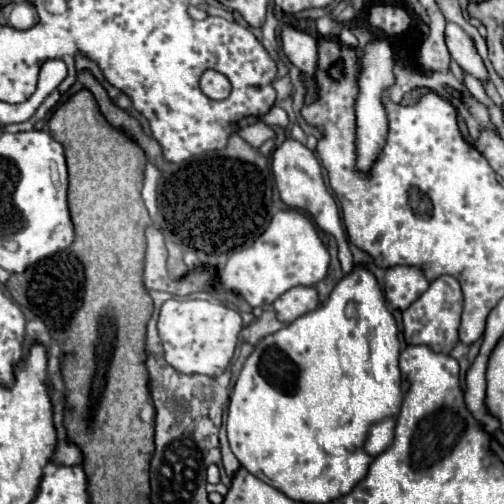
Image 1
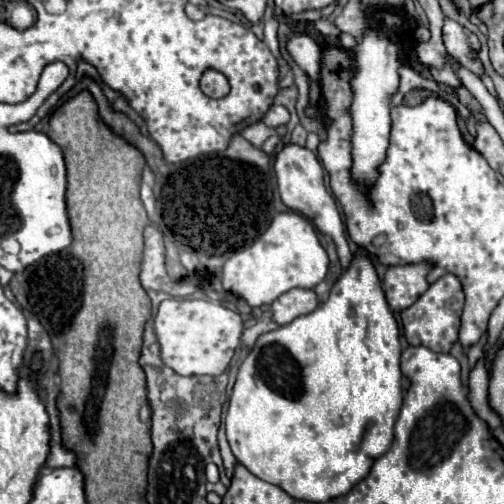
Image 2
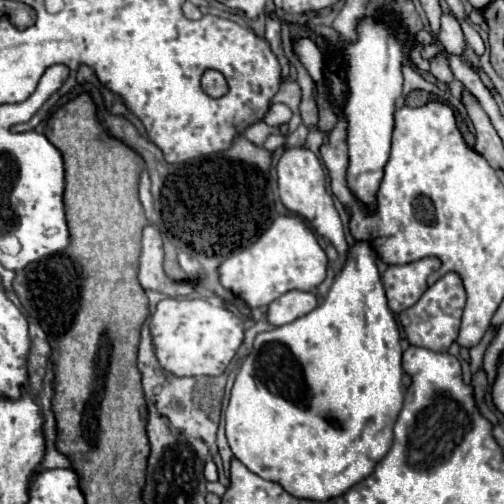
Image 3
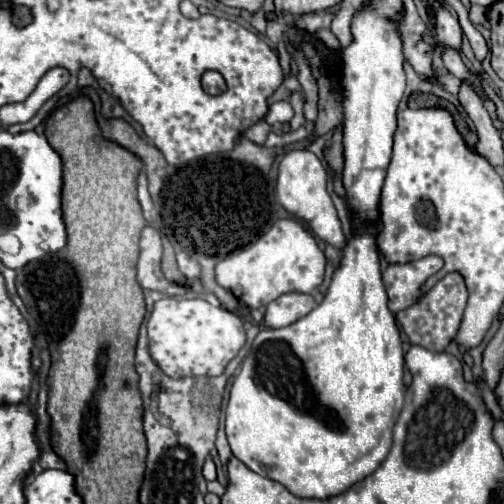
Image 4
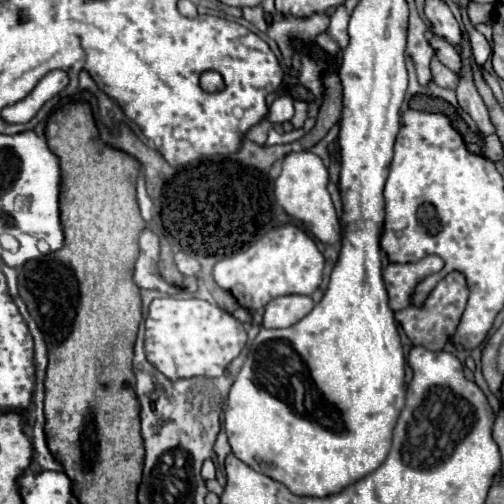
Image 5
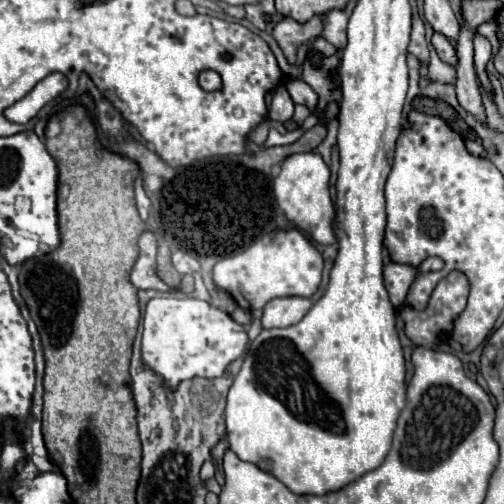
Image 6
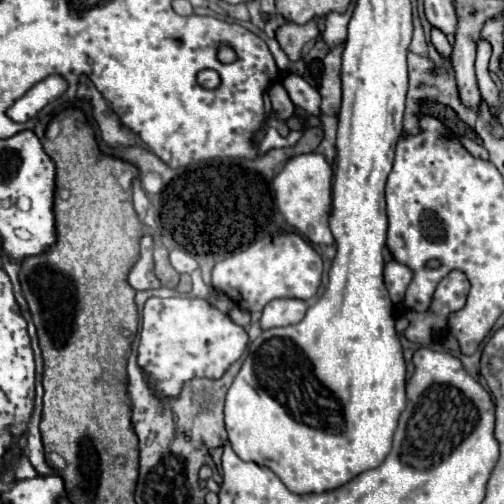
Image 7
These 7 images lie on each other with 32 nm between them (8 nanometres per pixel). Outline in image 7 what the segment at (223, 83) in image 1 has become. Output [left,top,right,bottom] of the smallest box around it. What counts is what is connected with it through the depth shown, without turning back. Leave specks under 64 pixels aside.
[198,70,220,90]

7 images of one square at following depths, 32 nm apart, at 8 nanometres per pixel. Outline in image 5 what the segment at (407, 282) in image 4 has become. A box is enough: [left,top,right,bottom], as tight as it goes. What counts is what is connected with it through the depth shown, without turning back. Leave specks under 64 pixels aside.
[384,256,444,312]

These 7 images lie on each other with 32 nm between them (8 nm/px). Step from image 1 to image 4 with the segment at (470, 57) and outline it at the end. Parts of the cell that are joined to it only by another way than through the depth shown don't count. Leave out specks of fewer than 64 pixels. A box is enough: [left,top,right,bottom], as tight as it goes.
[434,4,462,50]

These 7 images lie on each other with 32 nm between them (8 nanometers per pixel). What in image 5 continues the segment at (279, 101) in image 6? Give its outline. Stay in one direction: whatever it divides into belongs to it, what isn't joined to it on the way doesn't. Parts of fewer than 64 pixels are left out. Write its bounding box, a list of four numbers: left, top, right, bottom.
[266,94,294,122]

